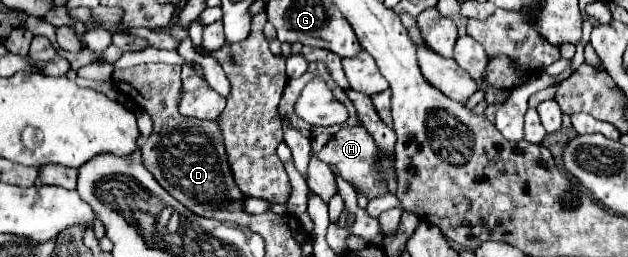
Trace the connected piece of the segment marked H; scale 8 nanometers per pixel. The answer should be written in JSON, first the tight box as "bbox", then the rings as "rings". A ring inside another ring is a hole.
{"bbox":[312,125,388,199],"rings":[[[356,125],[356,127],[342,127],[336,135],[332,135],[332,139],[318,151],[318,153],[312,153],[314,157],[318,157],[320,161],[324,163],[330,163],[330,165],[336,165],[340,175],[352,183],[360,193],[364,193],[368,199],[374,199],[374,197],[380,197],[384,193],[388,193],[388,187],[384,183],[384,177],[380,173],[380,169],[374,165],[376,163],[376,157],[380,155],[376,143],[372,141],[370,133],[366,131],[364,125]]]}

